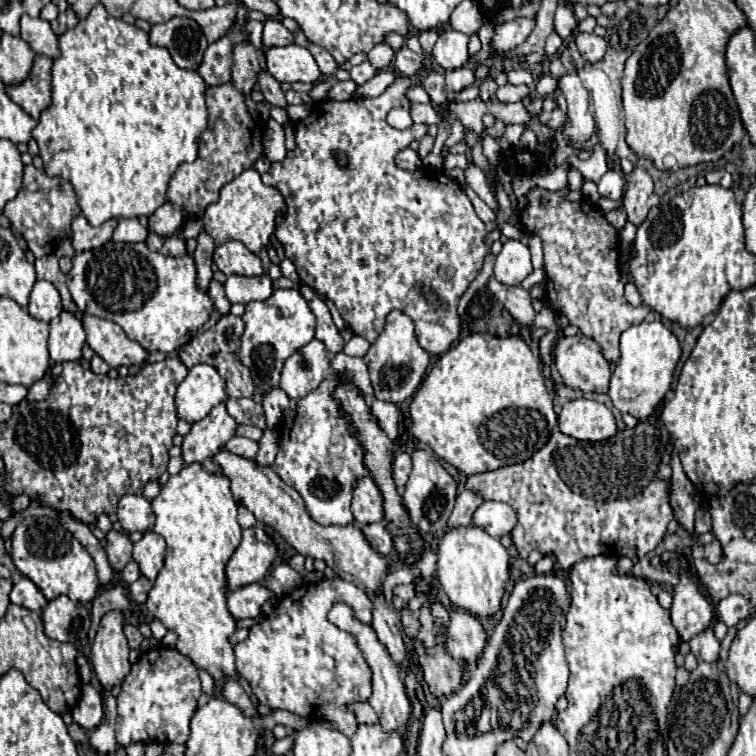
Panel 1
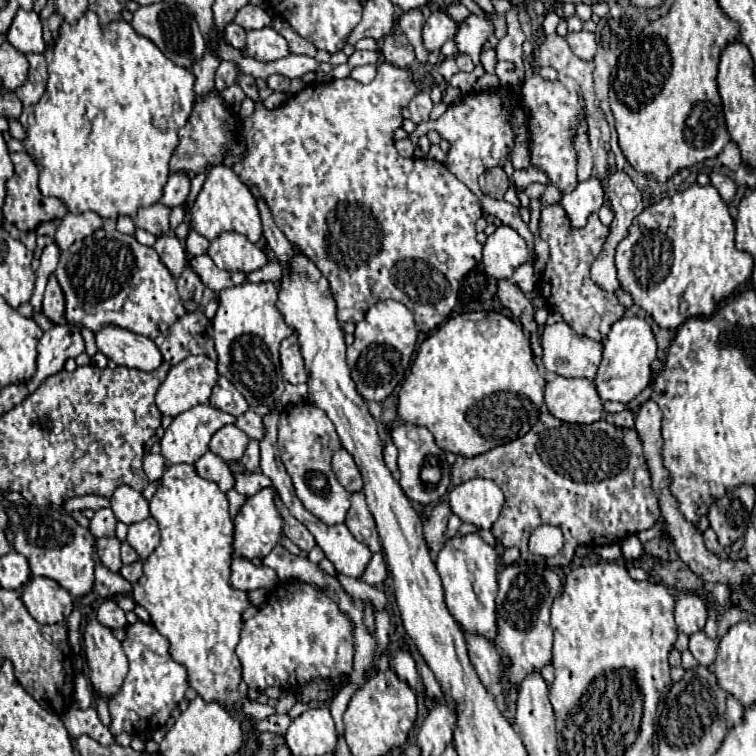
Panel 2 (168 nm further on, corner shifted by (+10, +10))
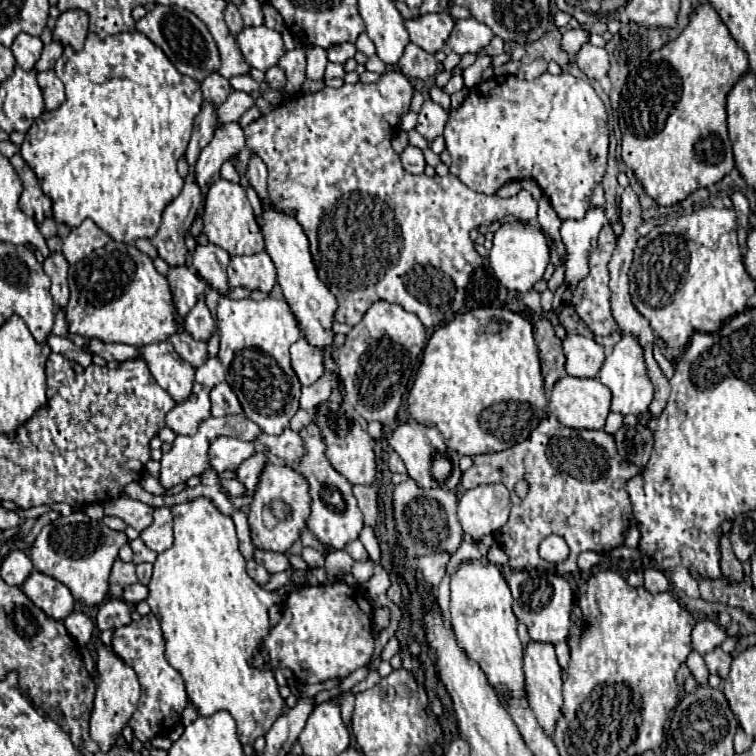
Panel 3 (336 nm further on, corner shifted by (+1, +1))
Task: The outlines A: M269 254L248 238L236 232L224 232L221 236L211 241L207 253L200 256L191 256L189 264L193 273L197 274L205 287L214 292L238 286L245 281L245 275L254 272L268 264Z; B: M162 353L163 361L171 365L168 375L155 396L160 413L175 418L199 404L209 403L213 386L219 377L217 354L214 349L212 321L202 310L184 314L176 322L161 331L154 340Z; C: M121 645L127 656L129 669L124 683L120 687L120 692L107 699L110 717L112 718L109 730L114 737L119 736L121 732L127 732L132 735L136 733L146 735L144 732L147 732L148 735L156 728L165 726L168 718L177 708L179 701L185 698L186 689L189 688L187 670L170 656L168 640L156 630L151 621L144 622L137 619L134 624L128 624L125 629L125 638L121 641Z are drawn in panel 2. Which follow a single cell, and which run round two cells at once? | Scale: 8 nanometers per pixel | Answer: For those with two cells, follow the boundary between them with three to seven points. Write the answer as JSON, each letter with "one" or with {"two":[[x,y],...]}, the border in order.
{"A":{"two":[[207,253],[221,268],[241,271],[245,274]]},"B":{"two":[[216,361],[207,355],[192,354],[171,366]]},"C":"one"}

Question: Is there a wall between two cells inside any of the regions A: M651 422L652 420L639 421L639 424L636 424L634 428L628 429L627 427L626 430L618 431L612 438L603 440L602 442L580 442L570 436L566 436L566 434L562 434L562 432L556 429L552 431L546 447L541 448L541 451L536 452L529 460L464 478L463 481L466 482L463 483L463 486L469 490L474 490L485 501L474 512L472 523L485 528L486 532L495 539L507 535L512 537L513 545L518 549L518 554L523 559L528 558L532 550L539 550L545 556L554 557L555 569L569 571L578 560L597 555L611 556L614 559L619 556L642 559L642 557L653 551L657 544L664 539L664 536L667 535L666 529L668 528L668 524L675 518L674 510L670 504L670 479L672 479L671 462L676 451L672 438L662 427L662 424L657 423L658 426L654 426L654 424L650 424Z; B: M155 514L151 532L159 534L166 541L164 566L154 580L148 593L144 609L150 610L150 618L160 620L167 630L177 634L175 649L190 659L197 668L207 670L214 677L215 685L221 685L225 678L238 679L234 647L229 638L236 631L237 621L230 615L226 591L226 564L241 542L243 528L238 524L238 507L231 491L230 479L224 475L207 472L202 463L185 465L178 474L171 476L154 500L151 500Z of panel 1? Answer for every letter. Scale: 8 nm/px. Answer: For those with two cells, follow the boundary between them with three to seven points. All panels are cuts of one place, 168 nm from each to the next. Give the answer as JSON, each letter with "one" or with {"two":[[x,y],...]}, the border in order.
{"A":{"two":[[485,501],[488,499],[503,501],[515,511],[517,521],[509,534]]},"B":"one"}

